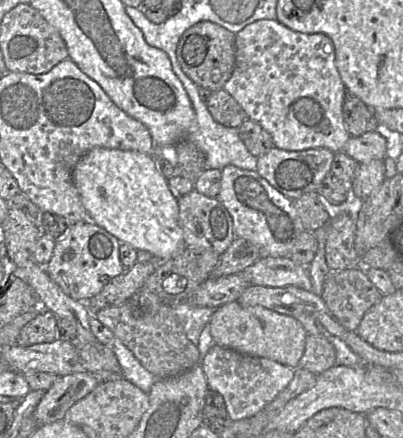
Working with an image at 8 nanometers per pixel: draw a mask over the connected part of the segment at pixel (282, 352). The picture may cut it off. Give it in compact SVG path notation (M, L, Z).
M237 301L217 308L210 320L210 332L215 344L243 354L269 358L296 369L303 356L307 332L292 316L263 306L242 306Z

